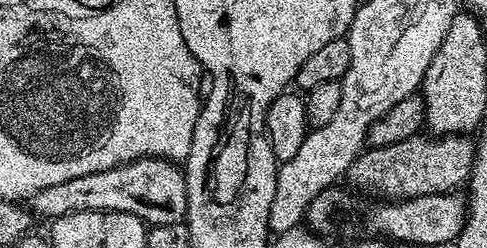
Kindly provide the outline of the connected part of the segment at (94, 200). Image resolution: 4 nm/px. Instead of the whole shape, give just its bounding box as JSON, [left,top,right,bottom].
[30,156,188,226]

